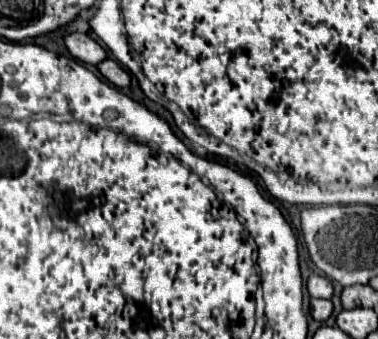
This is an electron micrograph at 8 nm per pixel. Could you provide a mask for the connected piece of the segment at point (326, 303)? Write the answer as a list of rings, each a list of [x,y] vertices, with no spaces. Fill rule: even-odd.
[[[310,298],[310,310],[312,310],[312,318],[318,322],[326,322],[332,314],[332,302],[330,300],[316,300]]]

